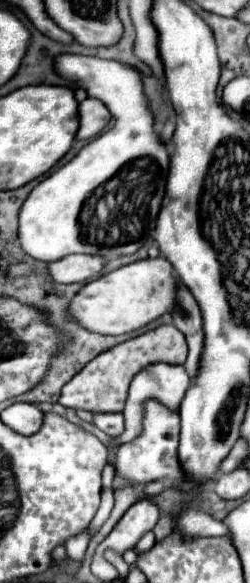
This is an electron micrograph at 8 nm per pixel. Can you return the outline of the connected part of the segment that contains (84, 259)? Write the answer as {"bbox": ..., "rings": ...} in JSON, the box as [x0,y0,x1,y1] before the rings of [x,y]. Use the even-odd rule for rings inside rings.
{"bbox":[47,255,103,283],"rings":[[[69,255],[49,263],[47,271],[55,283],[83,283],[99,275],[101,267],[103,259],[97,255]]]}

